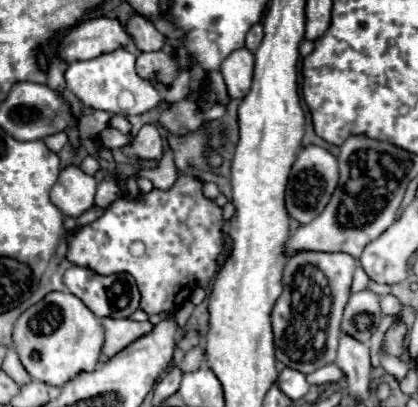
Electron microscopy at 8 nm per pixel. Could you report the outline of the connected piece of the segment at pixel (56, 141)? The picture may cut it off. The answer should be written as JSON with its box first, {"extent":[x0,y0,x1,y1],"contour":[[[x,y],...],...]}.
{"extent":[44,132,68,152],"contour":[[[58,132],[58,134],[54,134],[54,136],[46,136],[44,142],[46,142],[46,146],[48,146],[52,152],[60,152],[62,146],[68,142],[68,136],[66,136],[66,132]]]}

